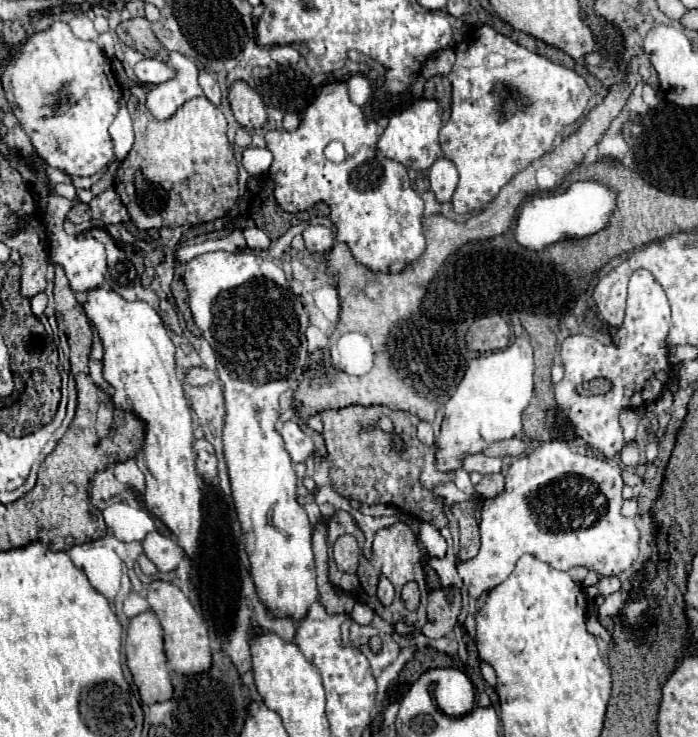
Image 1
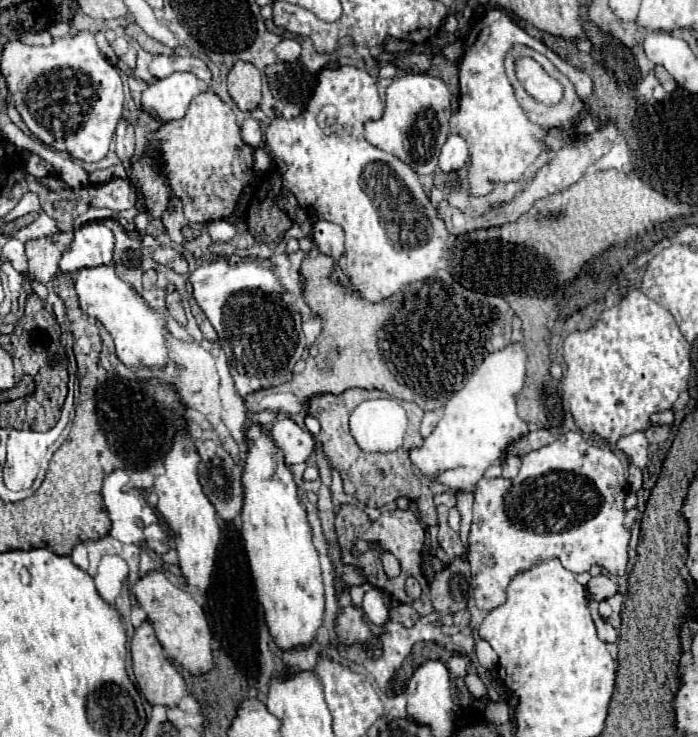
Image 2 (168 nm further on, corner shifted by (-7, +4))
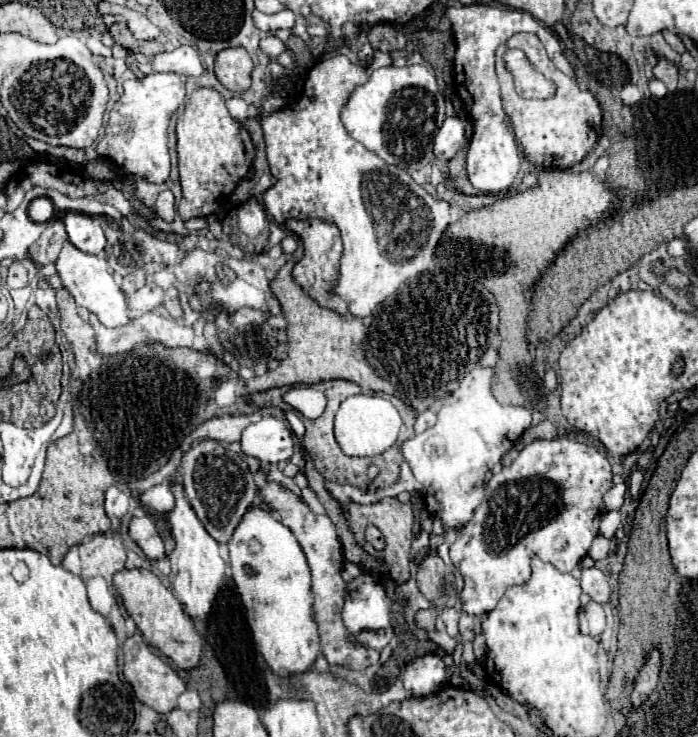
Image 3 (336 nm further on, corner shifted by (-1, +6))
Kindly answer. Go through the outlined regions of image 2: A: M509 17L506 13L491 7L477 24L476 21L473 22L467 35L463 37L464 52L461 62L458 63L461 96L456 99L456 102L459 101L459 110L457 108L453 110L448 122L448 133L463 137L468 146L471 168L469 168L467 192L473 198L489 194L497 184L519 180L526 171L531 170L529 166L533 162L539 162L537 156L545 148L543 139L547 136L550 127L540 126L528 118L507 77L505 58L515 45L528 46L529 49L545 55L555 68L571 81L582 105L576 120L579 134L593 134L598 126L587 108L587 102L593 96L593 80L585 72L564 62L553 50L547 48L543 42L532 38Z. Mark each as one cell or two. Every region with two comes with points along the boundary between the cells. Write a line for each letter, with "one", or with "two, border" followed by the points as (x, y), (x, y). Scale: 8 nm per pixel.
A: one

